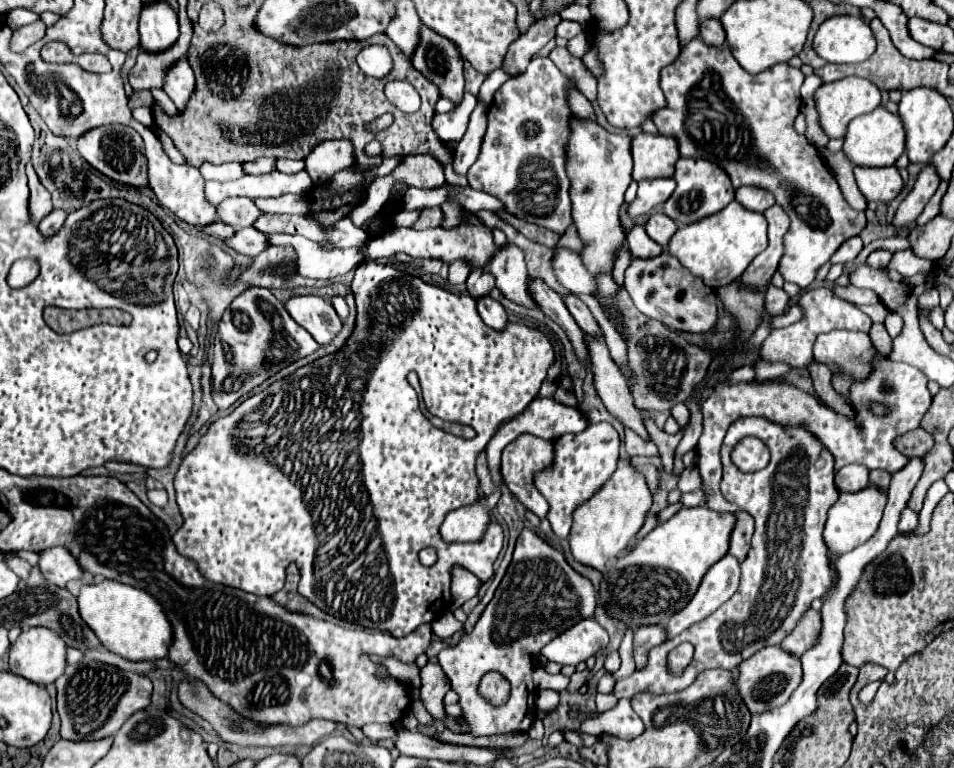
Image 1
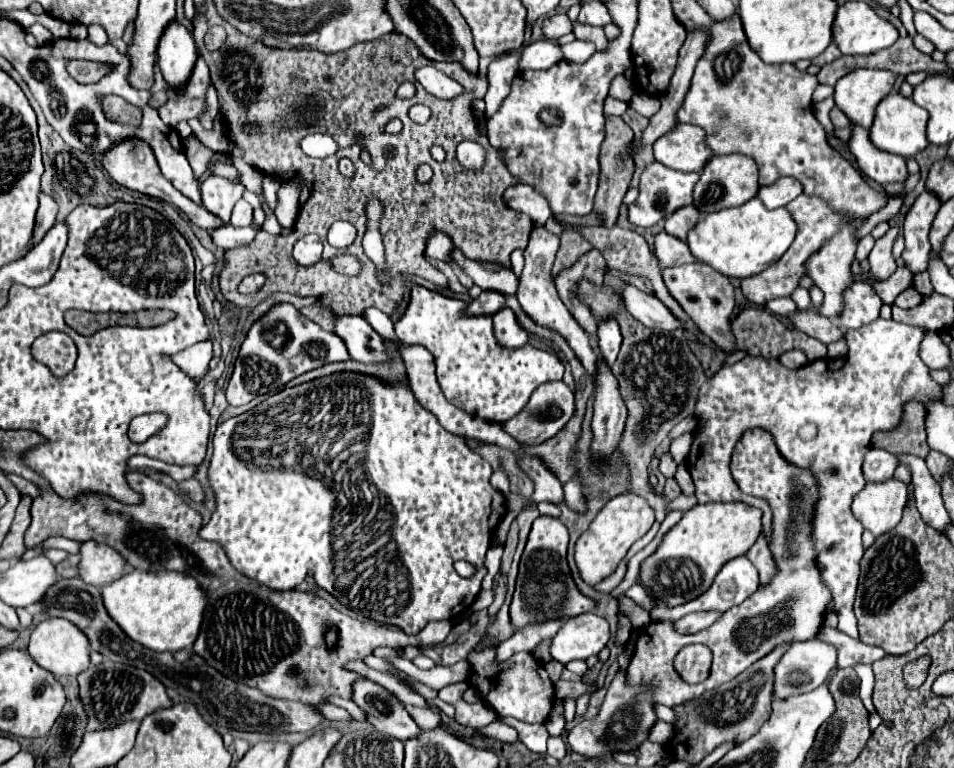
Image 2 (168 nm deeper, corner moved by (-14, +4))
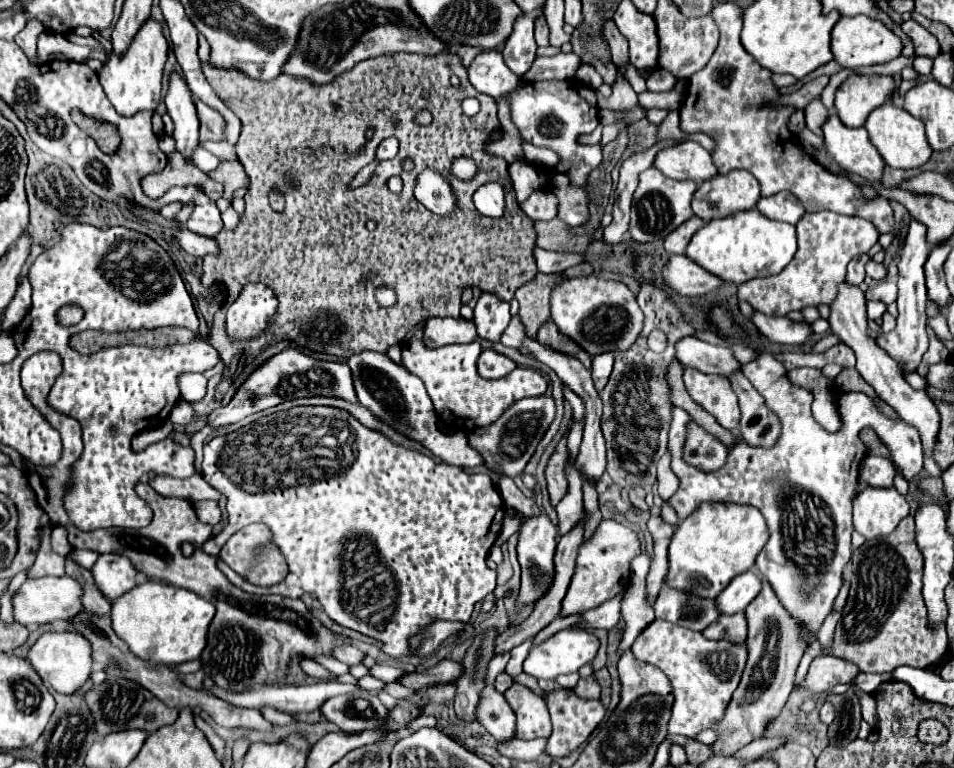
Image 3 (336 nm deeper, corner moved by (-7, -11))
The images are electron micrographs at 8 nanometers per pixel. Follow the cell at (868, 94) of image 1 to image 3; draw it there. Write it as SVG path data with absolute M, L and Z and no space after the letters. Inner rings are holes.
M849 75L835 91L835 109L837 109L839 119L847 127L859 127L853 123L865 123L873 109L877 109L879 105L891 99L893 89L895 89L895 81L889 75Z

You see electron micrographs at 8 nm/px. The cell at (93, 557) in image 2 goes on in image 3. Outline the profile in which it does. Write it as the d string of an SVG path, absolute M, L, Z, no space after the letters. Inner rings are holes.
M105 553L97 559L91 571L101 593L107 595L107 599L111 601L131 591L137 585L139 571L135 571L135 565L125 555Z

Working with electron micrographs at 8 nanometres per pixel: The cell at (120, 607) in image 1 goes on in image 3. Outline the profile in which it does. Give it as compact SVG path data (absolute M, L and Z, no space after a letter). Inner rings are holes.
M147 581L127 591L119 599L111 601L113 631L129 645L129 649L141 659L179 665L199 659L207 645L209 623L215 617L215 605L201 599L197 593L179 589L163 581Z

